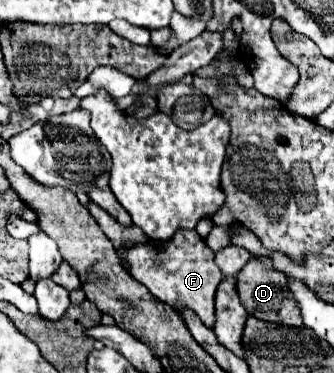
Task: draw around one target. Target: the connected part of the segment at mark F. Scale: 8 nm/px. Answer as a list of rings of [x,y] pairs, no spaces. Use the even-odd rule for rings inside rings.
[[[178,229],[170,241],[146,241],[118,249],[120,261],[128,265],[130,275],[146,285],[154,297],[168,303],[176,311],[192,309],[206,327],[214,325],[214,293],[222,281],[222,271],[214,263],[214,251],[194,229]]]

